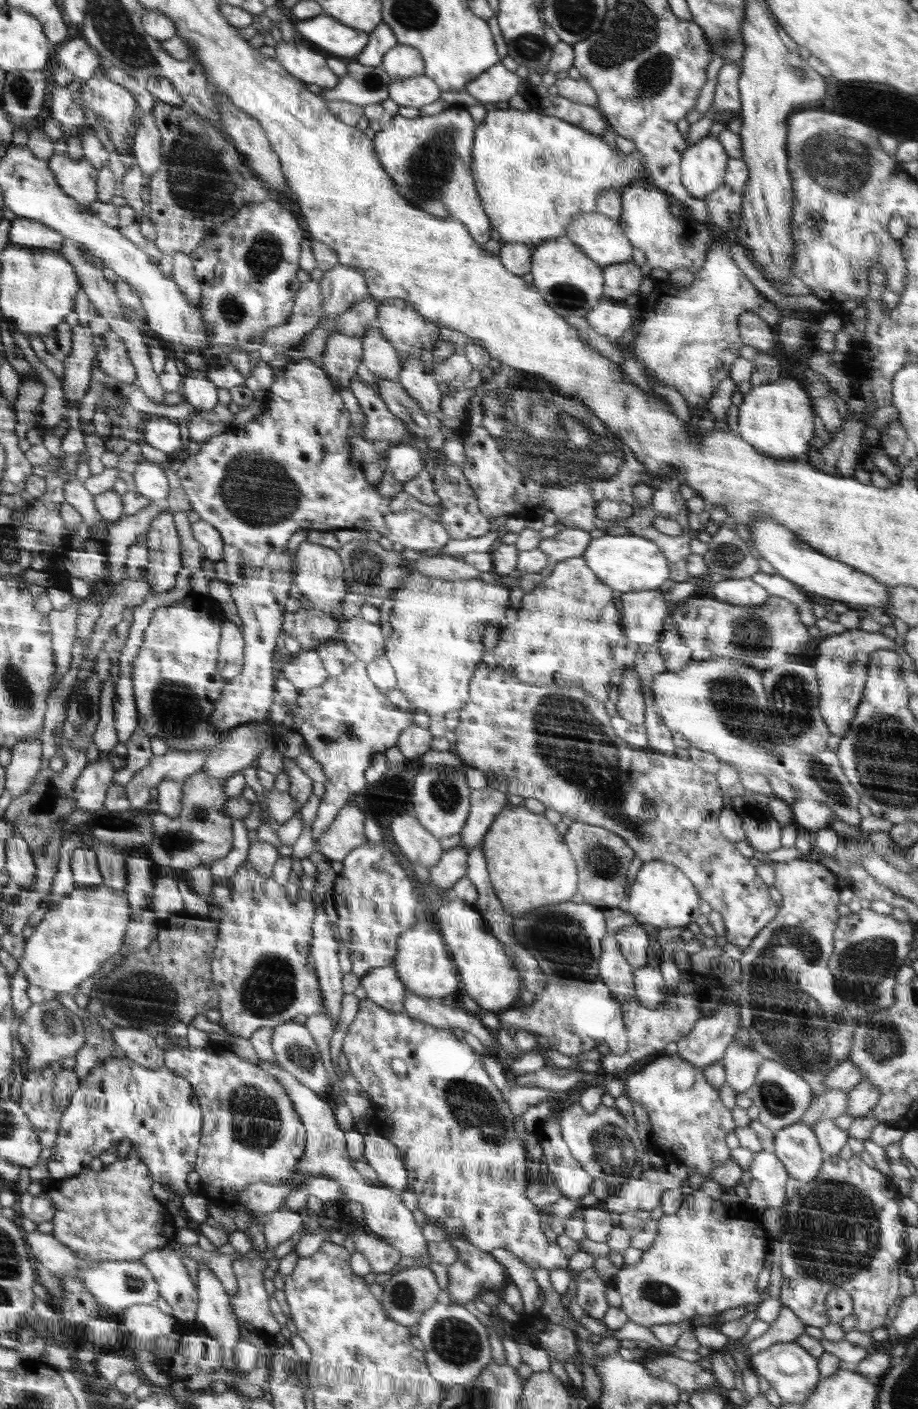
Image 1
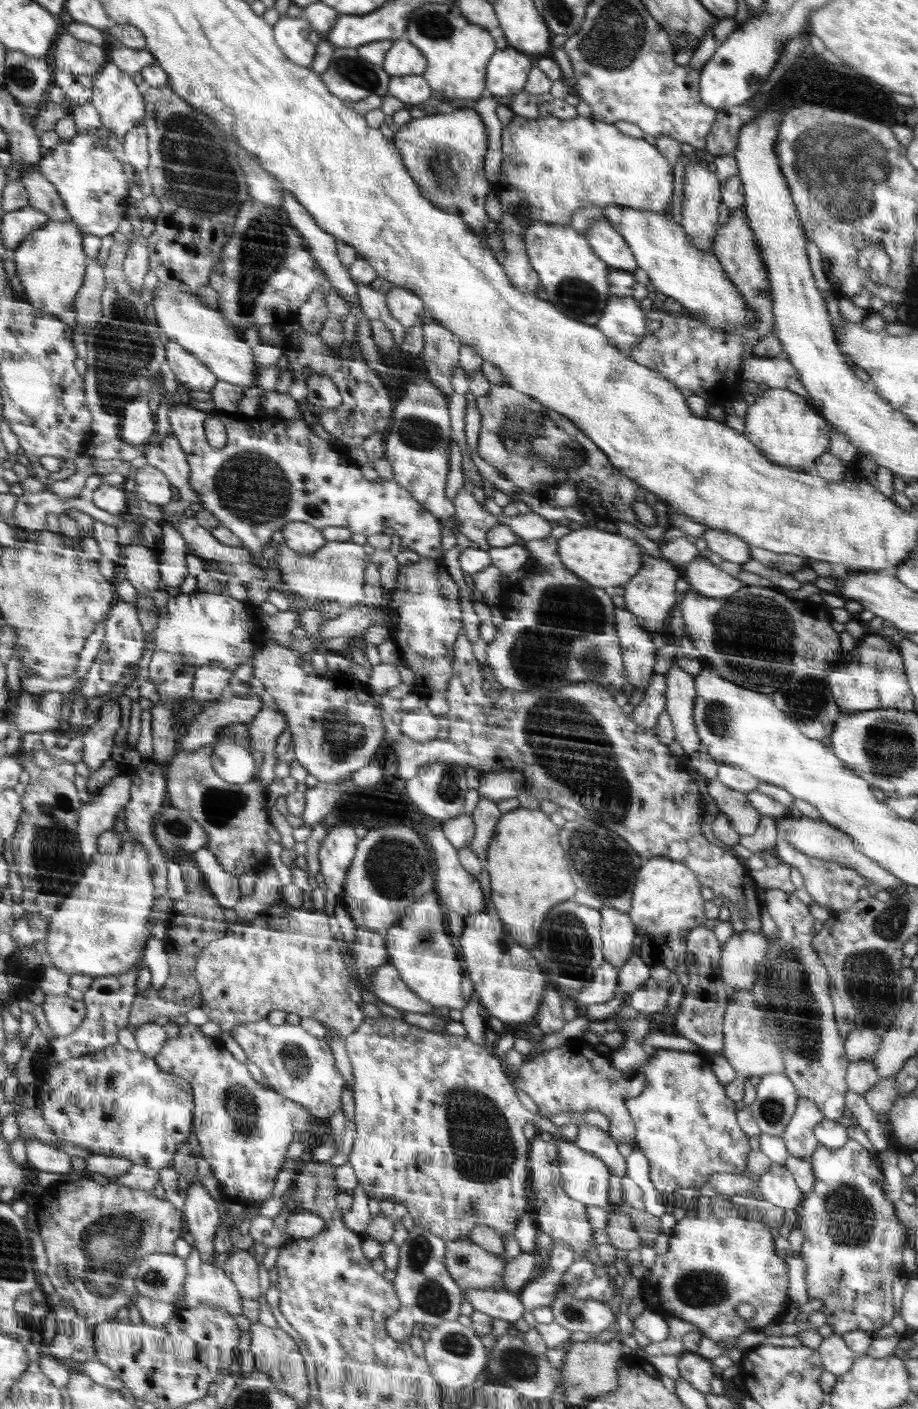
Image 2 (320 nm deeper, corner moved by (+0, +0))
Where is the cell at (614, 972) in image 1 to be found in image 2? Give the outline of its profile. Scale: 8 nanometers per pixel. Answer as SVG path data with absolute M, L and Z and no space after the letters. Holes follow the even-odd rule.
M600 906L601 945L605 962L618 969L632 956L635 926L627 912L614 907Z

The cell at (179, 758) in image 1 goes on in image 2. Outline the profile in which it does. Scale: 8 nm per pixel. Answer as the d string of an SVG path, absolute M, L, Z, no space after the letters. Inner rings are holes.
M252 690L244 697L225 695L197 714L189 733L177 742L177 751L192 754L202 746L216 746L224 726L250 723L262 708L260 695Z

